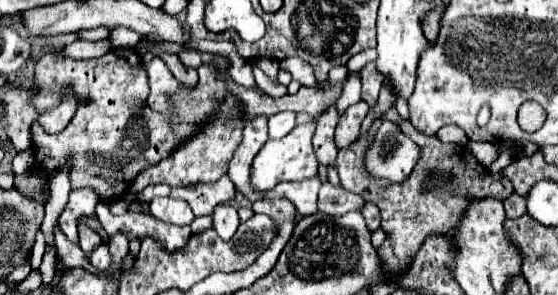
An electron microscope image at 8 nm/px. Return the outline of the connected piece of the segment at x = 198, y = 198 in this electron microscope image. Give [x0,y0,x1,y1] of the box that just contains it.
[171,174,235,216]

